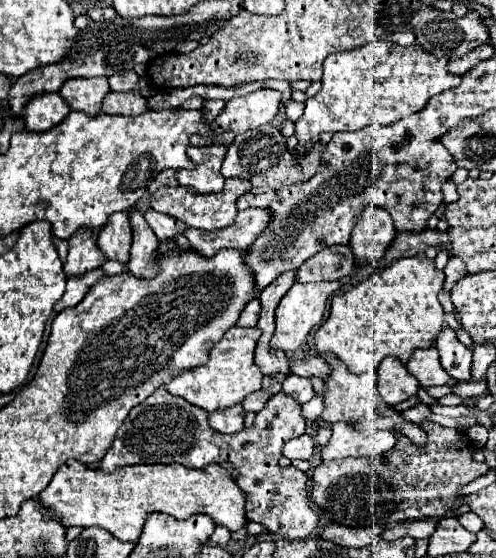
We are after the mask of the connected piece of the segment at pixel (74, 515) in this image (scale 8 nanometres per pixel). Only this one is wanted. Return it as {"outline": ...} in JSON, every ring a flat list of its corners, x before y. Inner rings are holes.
{"outline":[[70,458,38,494,38,500,46,516,62,522,62,526,100,526,116,538,132,542,138,540,146,514,150,512,164,512,176,520,184,520,192,514,208,514,216,524,230,528,230,532,246,524,246,498,230,472,218,464,208,464,200,470,182,464,134,464,114,472,102,472,100,468]]}

